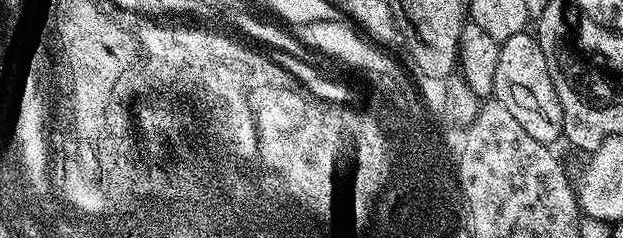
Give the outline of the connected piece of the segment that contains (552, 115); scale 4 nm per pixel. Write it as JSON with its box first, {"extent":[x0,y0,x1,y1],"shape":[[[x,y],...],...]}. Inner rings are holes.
{"extent":[495,32,567,144],"shape":[[[522,32],[511,36],[500,43],[499,65],[495,68],[496,95],[499,102],[523,124],[527,136],[535,136],[535,140],[546,144],[553,141],[566,129],[567,116],[561,107],[559,96],[555,92],[555,84],[551,84],[551,72],[547,72],[547,60],[543,56],[543,48],[539,48],[536,37],[532,33]]]}

